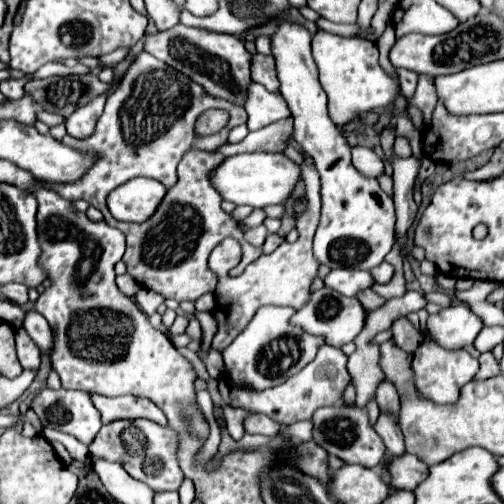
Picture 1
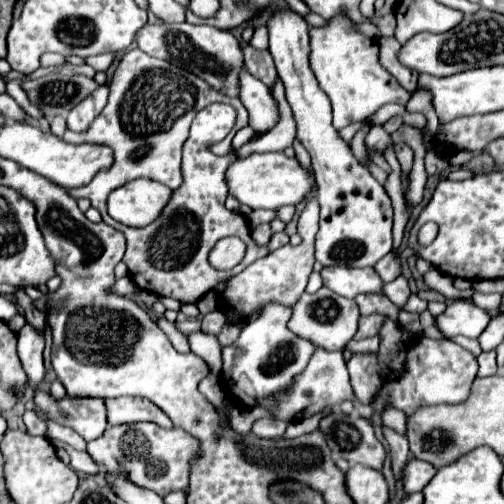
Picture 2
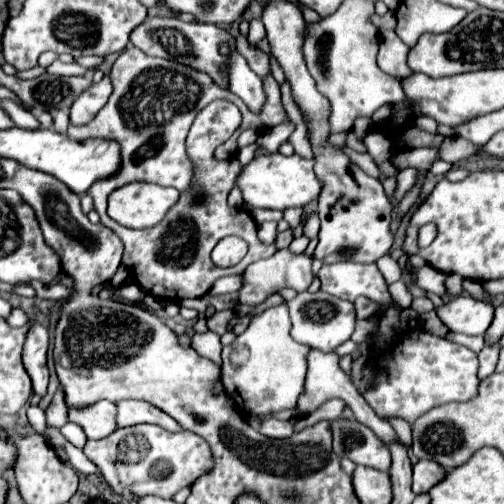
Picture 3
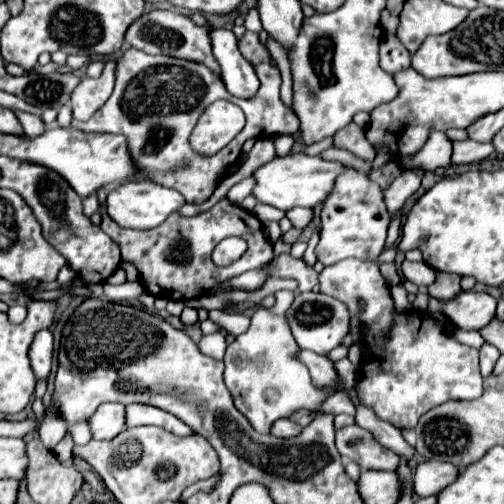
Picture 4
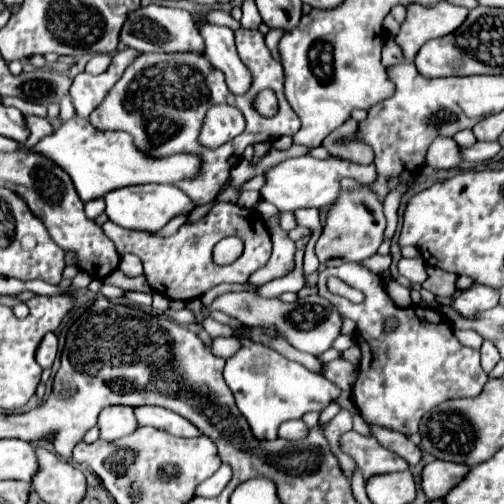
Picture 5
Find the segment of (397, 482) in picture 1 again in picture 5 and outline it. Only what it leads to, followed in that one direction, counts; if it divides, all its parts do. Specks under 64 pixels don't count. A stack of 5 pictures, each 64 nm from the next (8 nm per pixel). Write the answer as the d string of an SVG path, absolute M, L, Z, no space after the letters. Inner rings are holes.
M434 460L422 468L420 484L426 498L444 498L468 472L464 464L452 464L444 460Z

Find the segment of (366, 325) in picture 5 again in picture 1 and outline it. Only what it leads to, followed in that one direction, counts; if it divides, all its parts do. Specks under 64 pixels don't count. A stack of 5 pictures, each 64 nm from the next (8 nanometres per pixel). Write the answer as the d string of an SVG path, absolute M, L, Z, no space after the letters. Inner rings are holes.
M338 268L326 276L324 284L332 290L338 290L344 296L356 296L360 290L370 288L374 284L374 280L372 280L370 272L352 270L352 268ZM424 342L414 352L412 368L416 372L416 388L418 394L436 402L436 404L452 404L458 400L460 388L474 378L478 372L478 360L472 358L466 350L444 350L434 342Z

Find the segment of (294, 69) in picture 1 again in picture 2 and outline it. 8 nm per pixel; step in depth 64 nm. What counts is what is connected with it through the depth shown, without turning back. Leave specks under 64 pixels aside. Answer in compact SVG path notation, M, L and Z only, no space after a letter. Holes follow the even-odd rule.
M278 12L268 22L270 54L280 80L286 88L286 100L294 112L296 138L312 156L318 182L320 230L316 234L316 260L322 266L368 268L392 250L392 204L386 190L374 176L356 162L350 144L332 128L332 110L328 96L316 84L310 68L310 26L296 12Z

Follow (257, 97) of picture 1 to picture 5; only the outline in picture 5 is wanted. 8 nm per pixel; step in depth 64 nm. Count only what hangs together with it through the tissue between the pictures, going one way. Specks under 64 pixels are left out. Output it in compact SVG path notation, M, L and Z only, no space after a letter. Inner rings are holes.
M198 24L198 26L206 42L204 56L224 72L226 84L232 94L236 96L246 94L252 86L252 74L248 72L246 64L242 64L236 52L234 32L226 26L216 26L216 24Z

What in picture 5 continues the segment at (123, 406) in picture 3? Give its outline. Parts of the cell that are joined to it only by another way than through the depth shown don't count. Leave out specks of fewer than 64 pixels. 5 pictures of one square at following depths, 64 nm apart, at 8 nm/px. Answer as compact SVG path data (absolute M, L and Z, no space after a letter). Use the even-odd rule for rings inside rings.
M136 406L136 422L138 426L154 426L160 430L166 430L174 436L200 436L200 430L192 426L186 418L164 410L160 406Z

